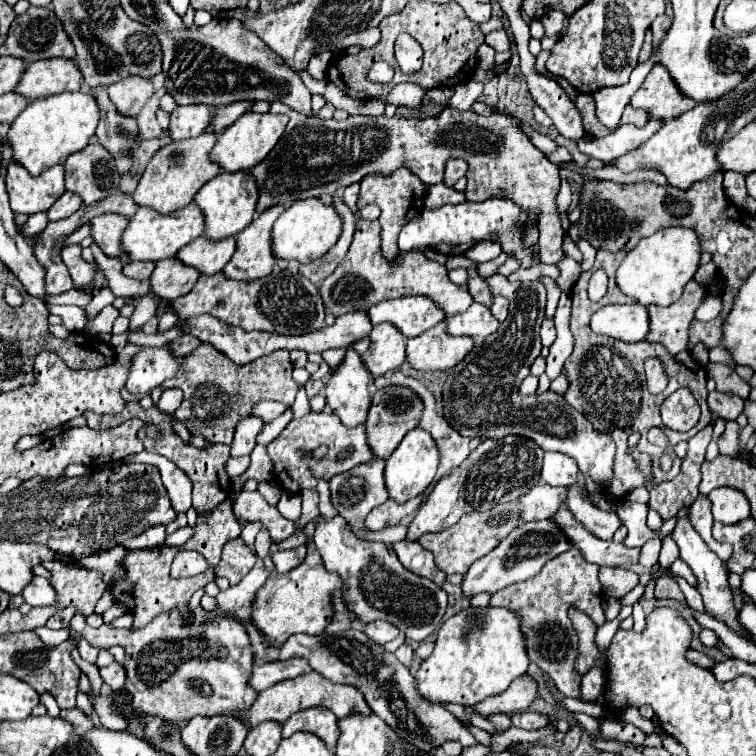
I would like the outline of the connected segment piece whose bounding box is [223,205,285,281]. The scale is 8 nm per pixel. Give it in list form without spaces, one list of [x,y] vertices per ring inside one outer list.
[[[275,205],[265,213],[257,215],[247,229],[243,229],[237,239],[237,249],[223,275],[237,281],[255,281],[267,277],[273,269],[275,257],[271,253],[271,227],[285,207]]]

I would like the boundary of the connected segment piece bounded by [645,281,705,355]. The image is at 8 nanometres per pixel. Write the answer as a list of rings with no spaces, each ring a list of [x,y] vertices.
[[[691,281],[683,289],[683,295],[677,303],[669,307],[649,305],[649,343],[661,343],[671,355],[677,355],[679,351],[685,351],[687,347],[687,333],[689,323],[693,321],[693,313],[699,307],[699,303],[705,297],[703,285]]]

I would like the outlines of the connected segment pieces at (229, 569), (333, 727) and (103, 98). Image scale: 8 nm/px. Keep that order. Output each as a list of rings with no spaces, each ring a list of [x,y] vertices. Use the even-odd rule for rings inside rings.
[[[231,539],[223,545],[221,563],[215,567],[217,577],[227,577],[231,585],[237,585],[253,567],[255,555],[243,543],[243,539]]]
[[[311,707],[305,711],[299,711],[295,715],[291,715],[285,723],[283,723],[283,737],[291,737],[297,731],[309,731],[313,735],[317,735],[319,739],[323,739],[323,743],[327,745],[329,751],[335,749],[335,743],[339,739],[339,727],[337,727],[337,717],[323,709],[323,707]]]
[[[95,89],[95,97],[99,99],[99,109],[103,111],[99,125],[97,125],[97,139],[99,143],[113,155],[121,157],[127,155],[131,145],[135,145],[137,139],[137,121],[133,117],[119,115],[115,111],[115,105],[107,97],[105,89]]]

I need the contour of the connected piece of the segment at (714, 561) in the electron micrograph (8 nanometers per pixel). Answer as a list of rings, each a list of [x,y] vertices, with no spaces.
[[[681,507],[679,513],[677,513],[677,525],[671,533],[673,541],[677,543],[679,547],[679,557],[693,569],[695,577],[697,577],[697,591],[703,595],[703,601],[705,601],[705,607],[707,607],[707,613],[713,615],[715,619],[727,623],[729,629],[733,631],[739,631],[739,615],[737,615],[737,609],[733,605],[733,595],[731,595],[731,587],[729,587],[729,581],[727,581],[727,567],[725,563],[707,547],[707,543],[703,541],[703,537],[695,531],[695,527],[691,525],[689,521],[689,507]]]

